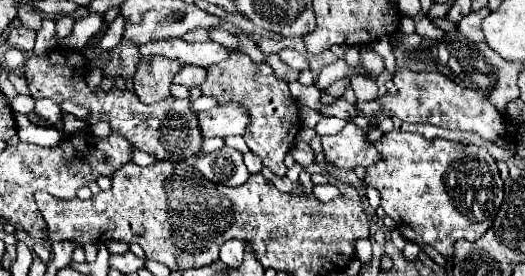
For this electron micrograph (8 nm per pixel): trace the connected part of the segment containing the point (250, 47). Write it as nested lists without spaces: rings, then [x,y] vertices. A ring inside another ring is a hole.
[[[240,35],[240,43],[242,43],[240,49],[238,49],[240,53],[248,53],[256,63],[264,63],[264,61],[266,61],[266,55],[254,45],[252,39],[248,39],[246,35]]]

